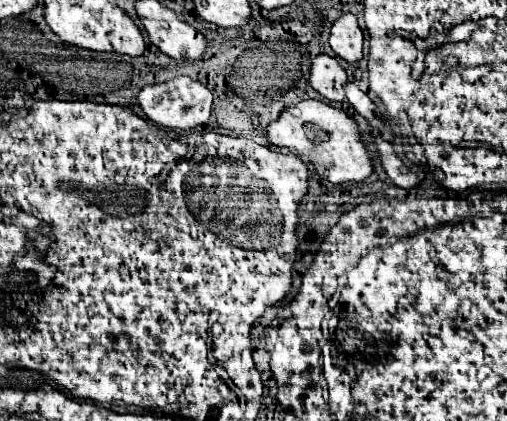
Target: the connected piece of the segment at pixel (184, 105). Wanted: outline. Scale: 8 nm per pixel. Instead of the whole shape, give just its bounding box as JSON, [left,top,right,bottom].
[137,75,213,129]

